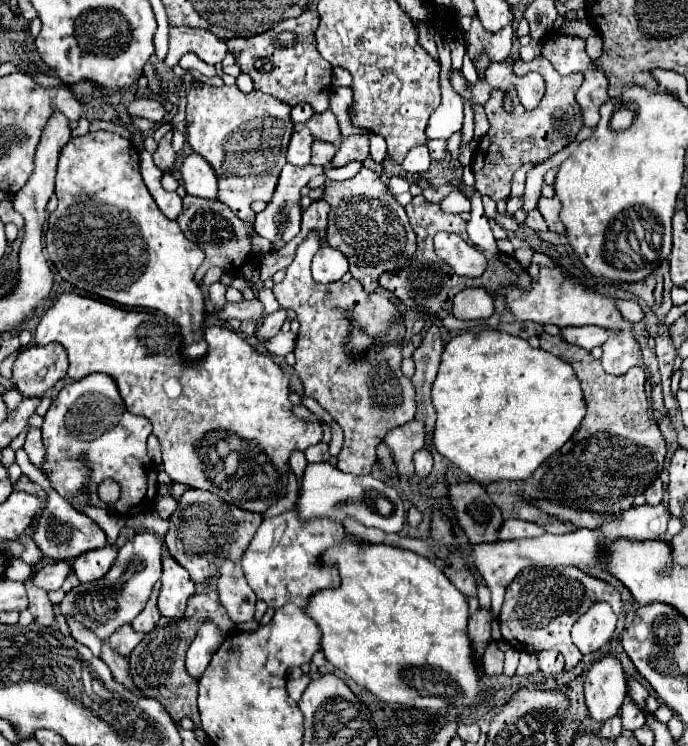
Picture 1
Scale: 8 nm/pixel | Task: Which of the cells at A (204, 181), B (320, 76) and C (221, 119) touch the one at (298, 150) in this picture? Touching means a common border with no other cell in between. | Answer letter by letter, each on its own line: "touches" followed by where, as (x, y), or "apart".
A: apart
B: apart
C: touches (287, 146)

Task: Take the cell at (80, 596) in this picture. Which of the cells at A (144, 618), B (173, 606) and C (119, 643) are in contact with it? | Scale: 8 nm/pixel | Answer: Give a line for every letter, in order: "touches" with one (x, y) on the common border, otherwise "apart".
A: touches (146, 603)
B: touches (161, 563)
C: touches (117, 628)

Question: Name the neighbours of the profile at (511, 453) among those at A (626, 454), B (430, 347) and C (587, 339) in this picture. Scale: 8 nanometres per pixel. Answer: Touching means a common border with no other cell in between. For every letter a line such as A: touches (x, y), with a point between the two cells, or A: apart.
A: touches (573, 432)
B: touches (431, 389)
C: apart

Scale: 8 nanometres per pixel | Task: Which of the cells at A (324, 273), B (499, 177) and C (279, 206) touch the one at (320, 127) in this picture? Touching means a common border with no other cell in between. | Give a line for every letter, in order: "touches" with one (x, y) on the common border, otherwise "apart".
A: apart
B: apart
C: apart

